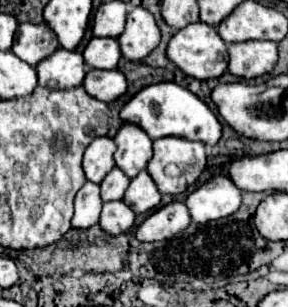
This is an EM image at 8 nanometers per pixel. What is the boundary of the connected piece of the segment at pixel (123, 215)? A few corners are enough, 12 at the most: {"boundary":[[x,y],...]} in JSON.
{"boundary":[[123,201],[103,203],[99,227],[109,235],[131,229],[135,213]]}

